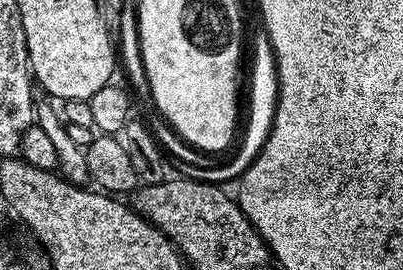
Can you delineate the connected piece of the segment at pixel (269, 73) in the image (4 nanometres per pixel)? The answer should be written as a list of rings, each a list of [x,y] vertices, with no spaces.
[[[264,33],[258,35],[258,39],[253,43],[253,80],[249,83],[249,124],[245,127],[245,136],[241,139],[241,148],[238,149],[237,156],[222,167],[196,167],[193,163],[180,164],[179,171],[184,178],[214,185],[228,179],[236,179],[241,172],[249,168],[249,164],[257,158],[262,145],[267,141],[277,108],[277,66],[273,60],[273,46],[269,43],[268,35]]]

